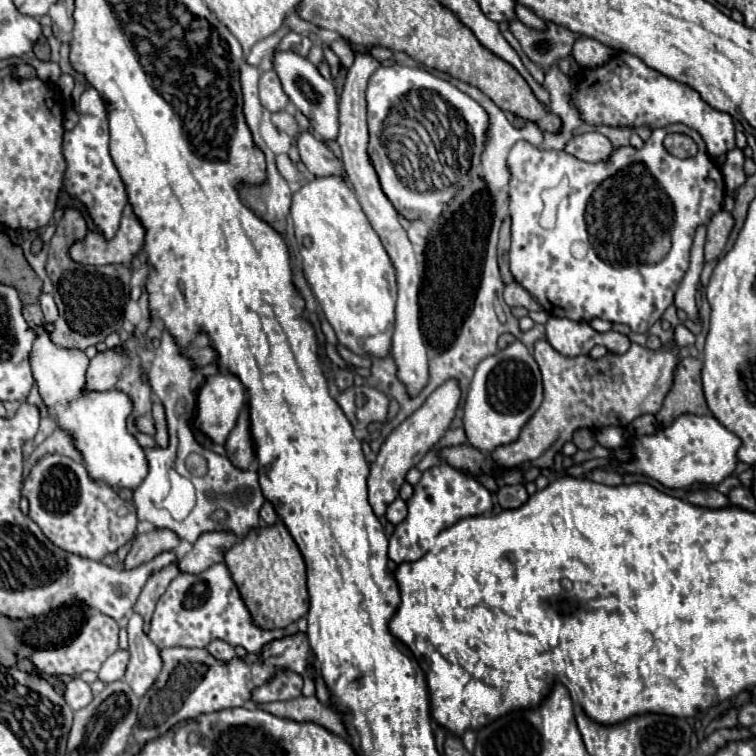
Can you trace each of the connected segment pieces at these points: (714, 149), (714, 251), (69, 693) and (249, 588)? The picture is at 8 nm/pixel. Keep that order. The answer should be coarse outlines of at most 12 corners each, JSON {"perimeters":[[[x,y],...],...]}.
{"perimeters":[[[629,53],[583,69],[573,101],[591,125],[683,123],[711,157],[733,119]],[[719,211],[707,225],[705,261],[717,259],[733,229],[733,215]],[[71,679],[63,699],[73,711],[79,711],[93,699],[89,685]],[[281,521],[225,561],[259,629],[307,613],[305,563]]]}

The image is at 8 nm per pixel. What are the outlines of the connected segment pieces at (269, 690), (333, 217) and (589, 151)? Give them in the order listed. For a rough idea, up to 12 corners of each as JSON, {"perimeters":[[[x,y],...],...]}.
{"perimeters":[[[277,673],[253,691],[253,703],[287,701],[301,695],[303,677]],[[339,177],[293,193],[303,273],[339,343],[383,357],[395,269]],[[581,133],[565,151],[581,161],[597,163],[613,153],[601,133]]]}

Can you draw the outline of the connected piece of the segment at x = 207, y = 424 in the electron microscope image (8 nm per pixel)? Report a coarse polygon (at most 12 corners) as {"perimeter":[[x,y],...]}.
{"perimeter":[[207,377],[193,427],[223,445],[245,403],[241,381]]}

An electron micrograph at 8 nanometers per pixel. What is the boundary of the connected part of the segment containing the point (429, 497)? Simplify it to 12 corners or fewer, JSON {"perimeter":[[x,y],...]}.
{"perimeter":[[451,465],[423,473],[389,559],[417,561],[463,517],[491,511],[491,493]]}

